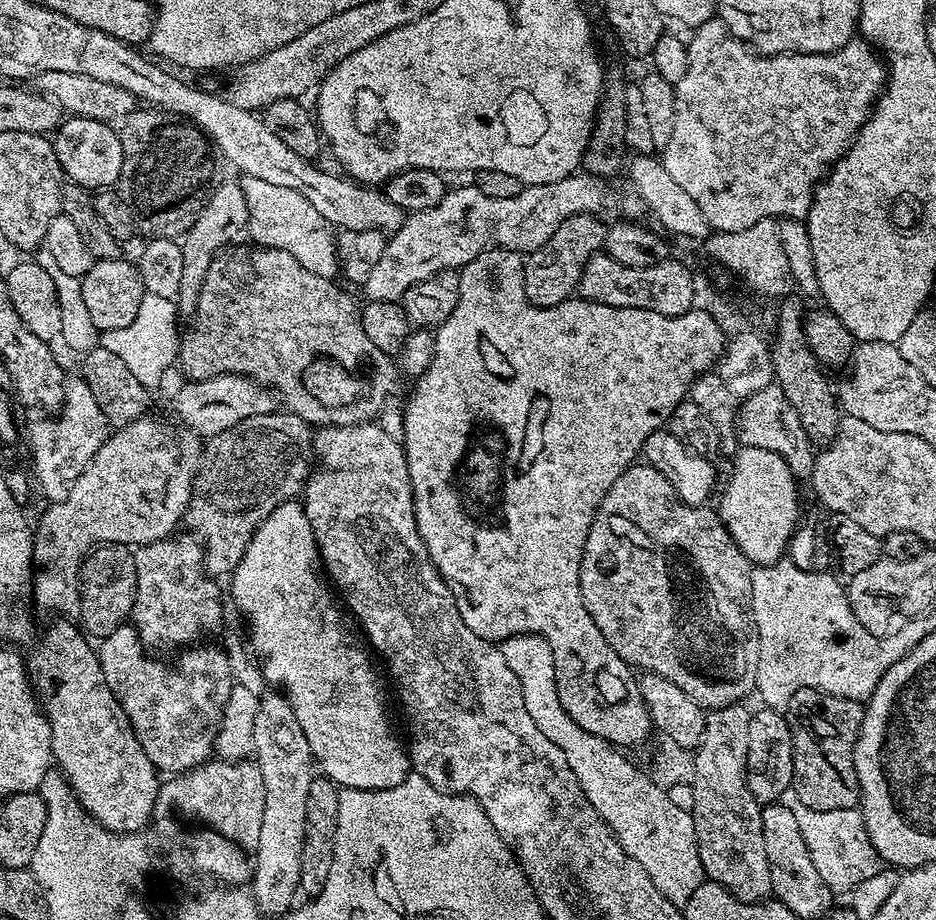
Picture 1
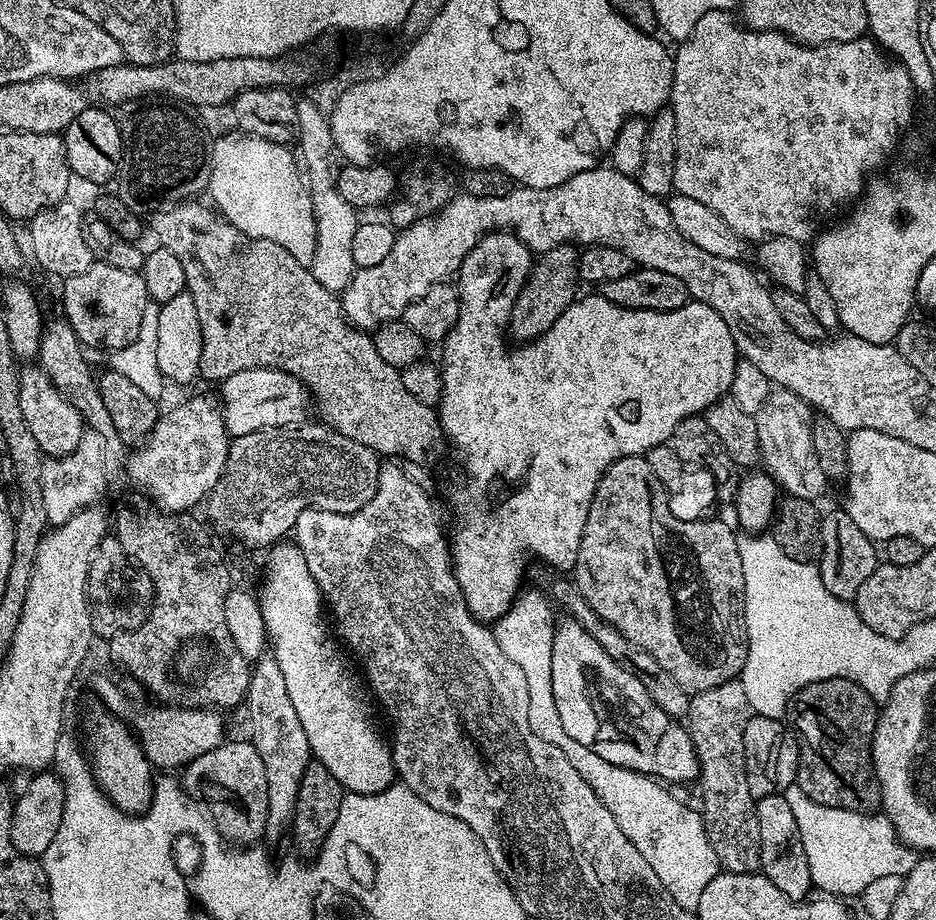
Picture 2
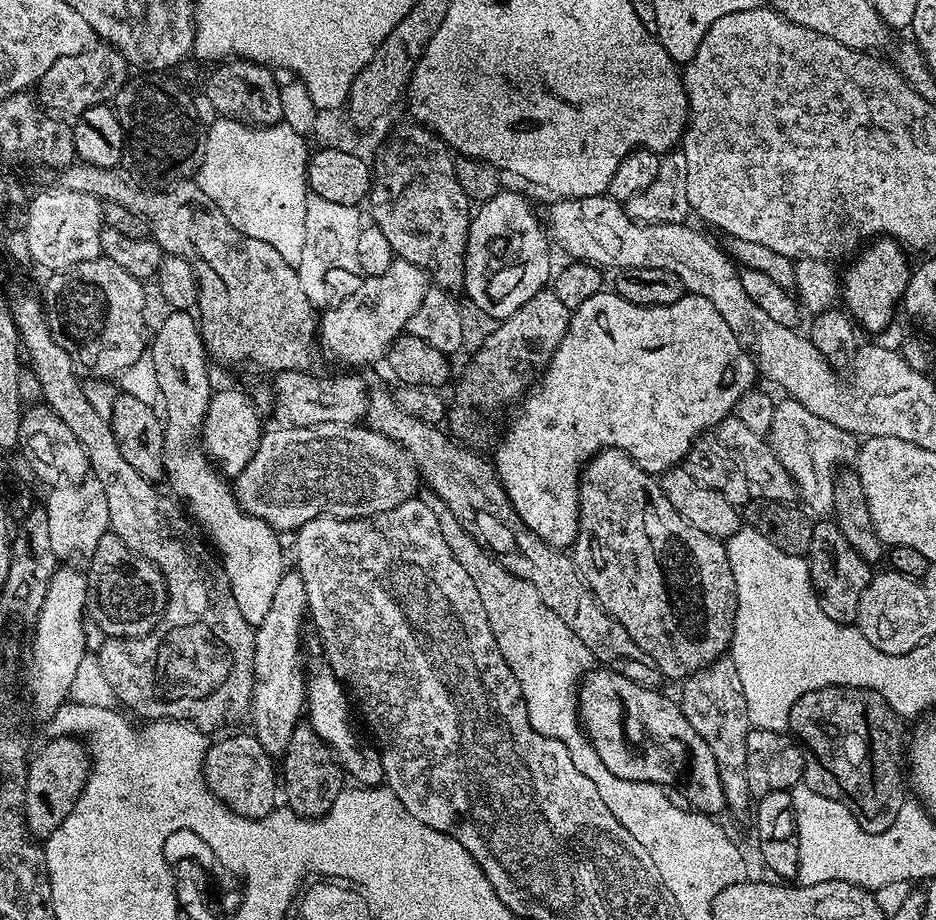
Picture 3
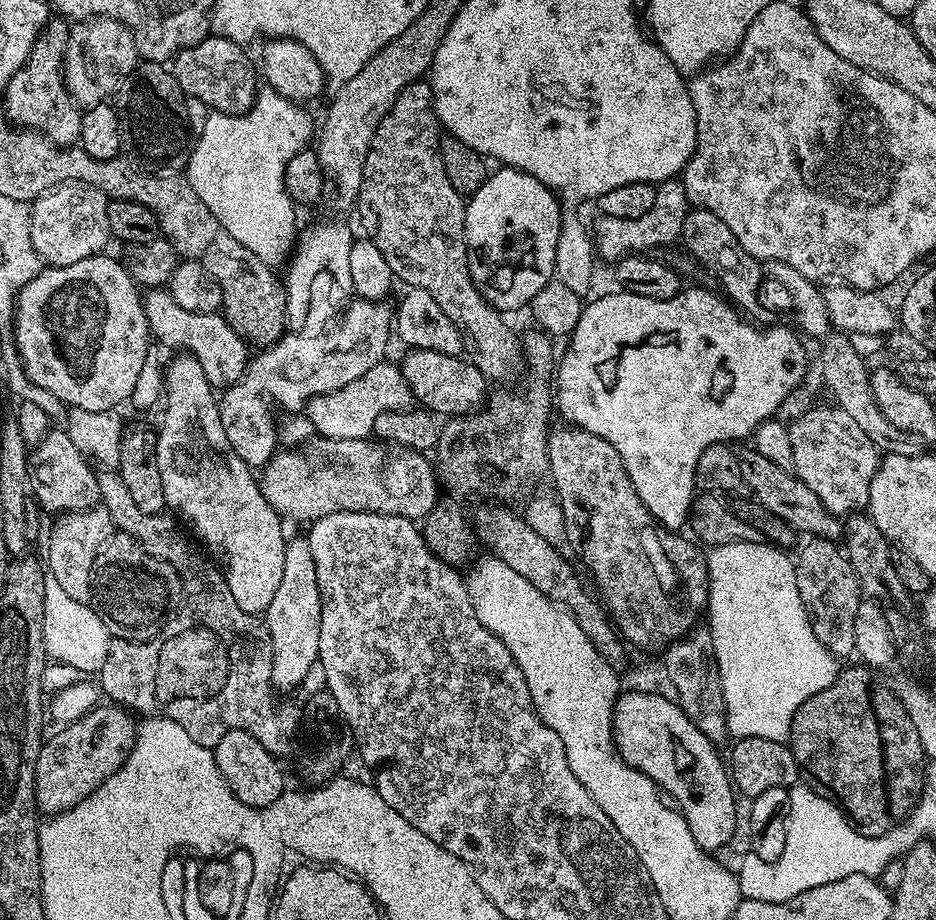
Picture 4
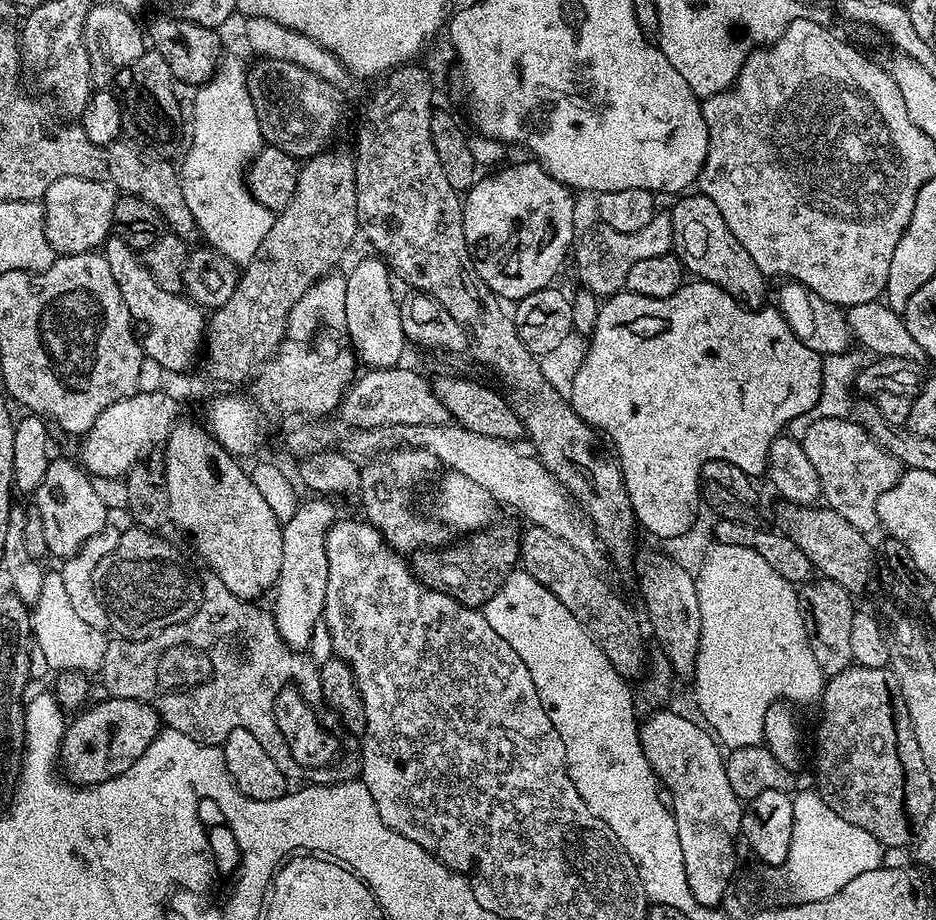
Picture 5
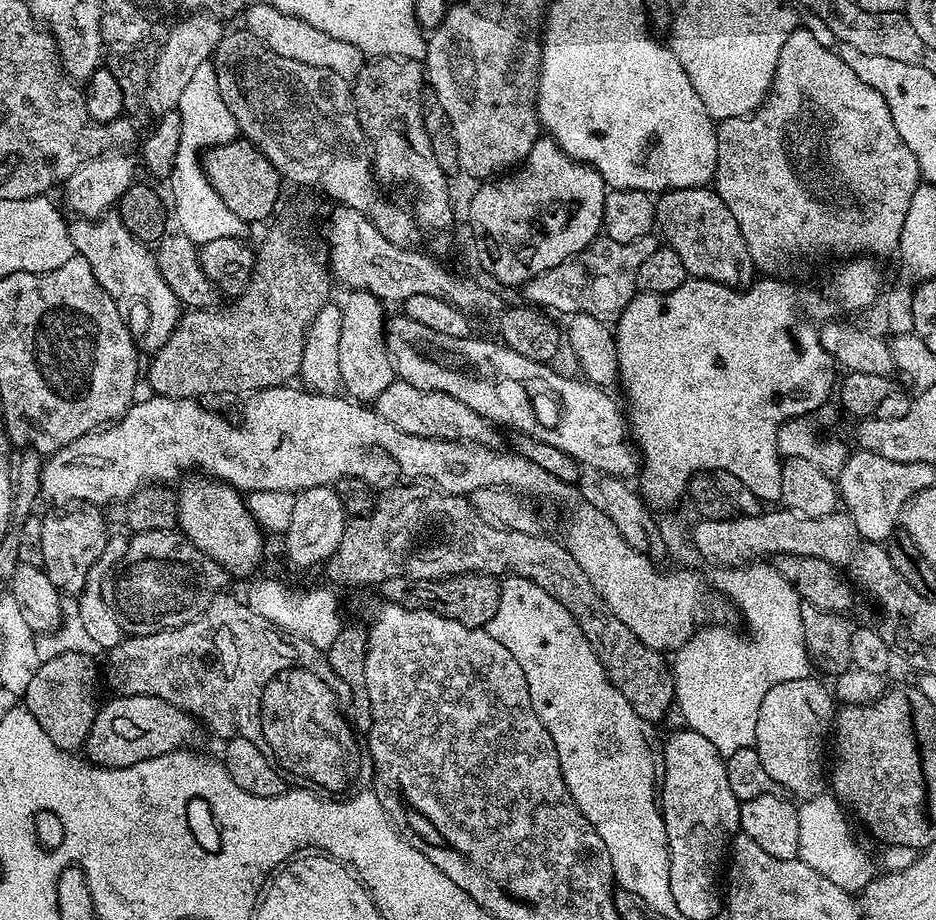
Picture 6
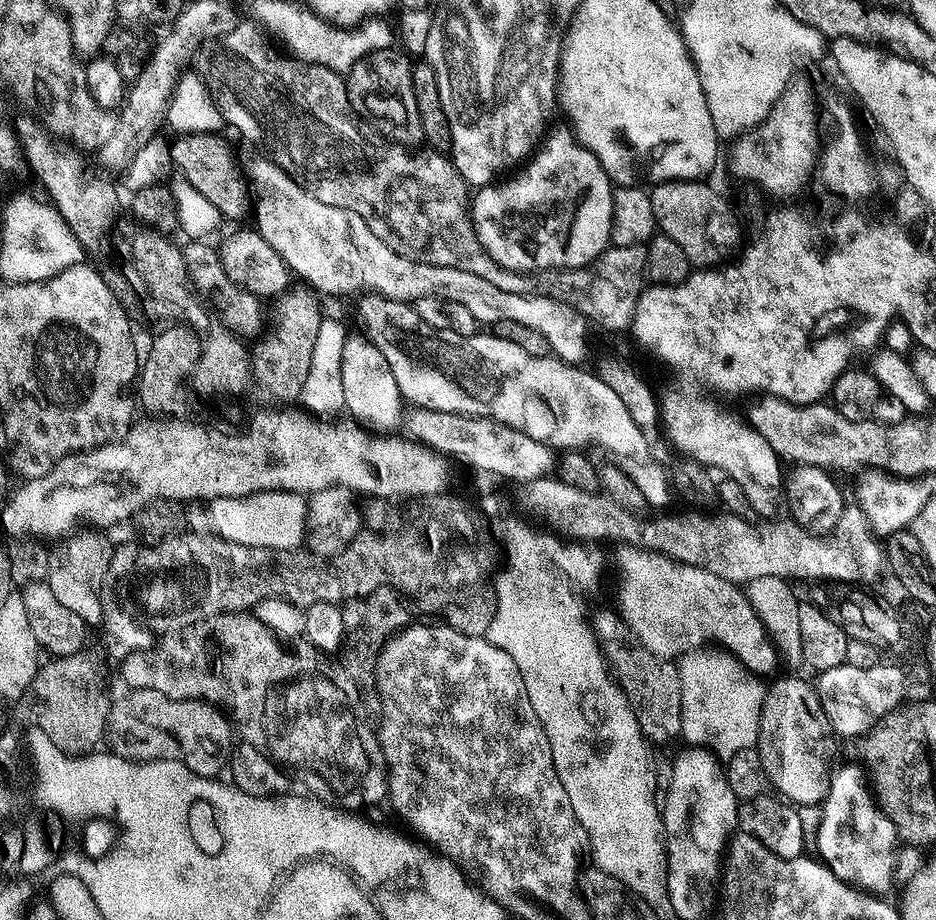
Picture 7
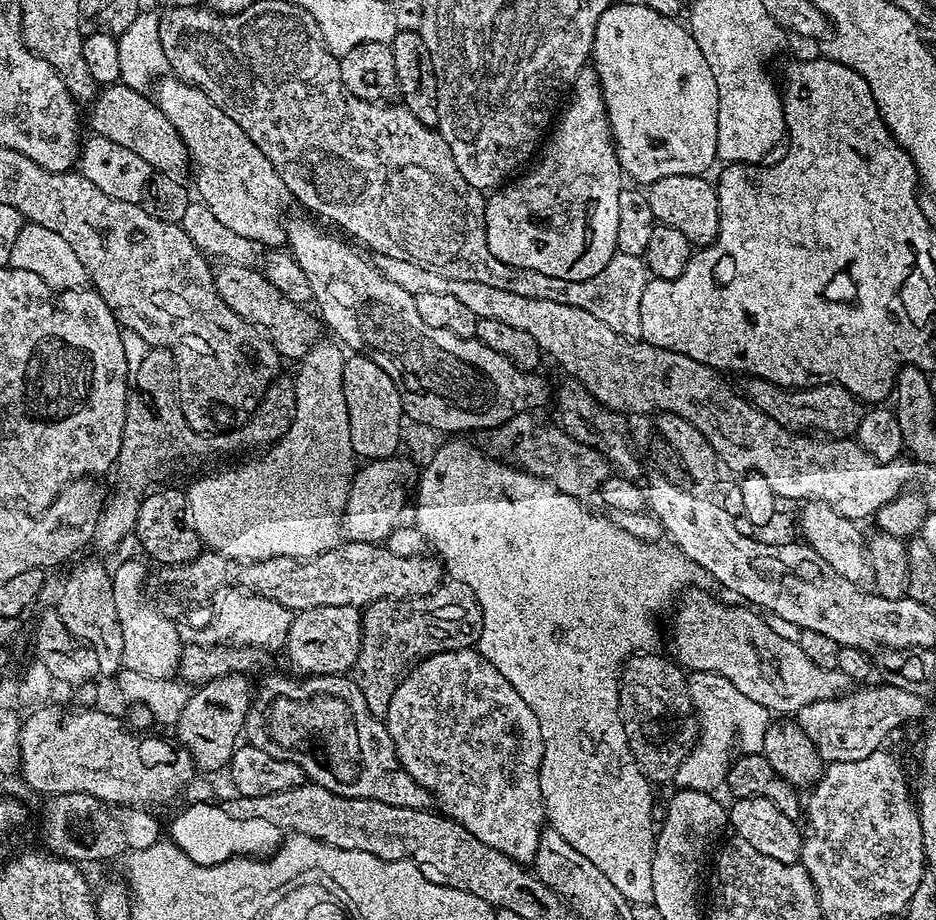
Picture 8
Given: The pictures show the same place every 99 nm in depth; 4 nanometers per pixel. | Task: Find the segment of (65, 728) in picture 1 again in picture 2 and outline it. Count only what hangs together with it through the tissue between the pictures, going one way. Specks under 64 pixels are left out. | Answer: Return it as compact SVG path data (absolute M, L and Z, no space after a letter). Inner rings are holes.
M105 710L94 713L88 720L86 755L92 766L92 777L114 807L133 814L148 809L152 801L154 769L140 749L132 729L123 720Z

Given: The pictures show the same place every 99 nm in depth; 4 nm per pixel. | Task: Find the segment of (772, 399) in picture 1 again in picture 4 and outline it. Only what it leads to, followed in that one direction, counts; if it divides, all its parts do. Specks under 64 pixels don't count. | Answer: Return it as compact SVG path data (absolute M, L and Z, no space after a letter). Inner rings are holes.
M837 406L812 408L788 424L788 433L791 452L794 454L791 471L803 484L810 486L814 494L818 494L818 502L822 502L826 510L830 510L835 516L847 518L867 509L870 482L878 470L882 456L874 442L866 436L865 431L850 418L849 414L846 414L846 411Z

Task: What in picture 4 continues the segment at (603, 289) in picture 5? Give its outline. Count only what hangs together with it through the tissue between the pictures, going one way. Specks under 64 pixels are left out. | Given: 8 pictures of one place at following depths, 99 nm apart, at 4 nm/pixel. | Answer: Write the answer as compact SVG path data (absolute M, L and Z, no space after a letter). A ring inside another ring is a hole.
M683 179L664 180L657 187L654 206L650 206L650 210L647 214L642 214L642 218L623 220L601 215L595 217L595 253L601 261L615 262L633 254L651 253L654 250L651 248L664 248L667 244L677 243L680 240L682 226L686 222L689 211L690 205Z

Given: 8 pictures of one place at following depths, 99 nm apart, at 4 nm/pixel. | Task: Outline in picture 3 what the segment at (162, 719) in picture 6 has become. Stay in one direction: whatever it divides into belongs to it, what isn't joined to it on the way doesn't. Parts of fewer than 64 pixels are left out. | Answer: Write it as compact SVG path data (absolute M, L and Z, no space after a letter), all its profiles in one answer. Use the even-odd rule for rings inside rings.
M69 734L69 736L56 736L53 740L46 741L41 746L40 753L37 756L35 753L29 759L28 773L26 774L26 806L24 807L24 817L26 818L28 833L37 841L47 841L48 836L54 834L54 830L58 830L58 826L62 826L62 822L66 822L70 810L74 810L74 806L86 786L89 767L90 757L84 741L72 734Z

